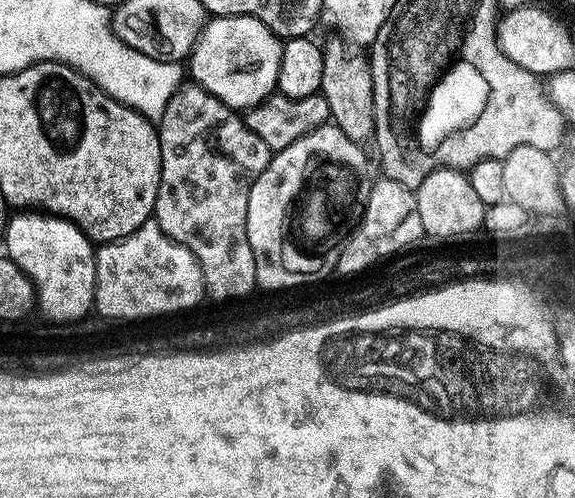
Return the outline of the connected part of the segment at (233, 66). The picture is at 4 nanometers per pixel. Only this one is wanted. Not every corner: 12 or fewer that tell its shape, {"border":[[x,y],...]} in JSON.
{"border":[[255,16],[207,19],[195,83],[235,110],[276,88],[283,41]]}

